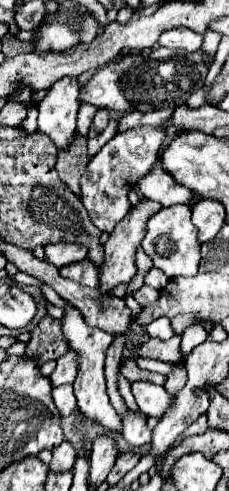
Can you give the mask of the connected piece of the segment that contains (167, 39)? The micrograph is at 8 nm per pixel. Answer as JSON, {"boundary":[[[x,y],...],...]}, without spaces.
{"boundary":[[[186,27],[168,29],[166,33],[162,33],[158,45],[170,47],[170,49],[182,49],[186,53],[194,53],[202,47],[202,35],[198,35],[198,33],[194,33],[192,29],[186,29]]]}

